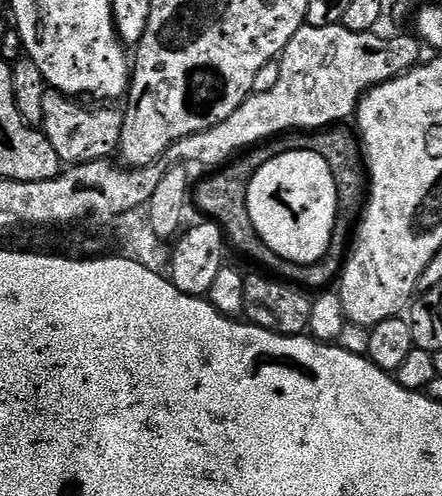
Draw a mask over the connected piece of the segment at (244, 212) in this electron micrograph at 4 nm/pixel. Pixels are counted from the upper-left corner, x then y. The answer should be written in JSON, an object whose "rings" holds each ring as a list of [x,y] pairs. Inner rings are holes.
{"rings":[[[331,126],[321,130],[302,130],[297,134],[283,134],[273,136],[271,140],[263,140],[261,144],[256,144],[253,148],[243,151],[237,158],[229,161],[225,166],[219,167],[213,174],[206,174],[199,184],[197,181],[192,188],[193,207],[195,204],[206,215],[203,217],[209,218],[211,221],[222,218],[218,227],[222,229],[223,236],[226,237],[234,232],[238,238],[242,238],[246,244],[250,244],[252,250],[258,254],[253,263],[261,266],[262,263],[268,262],[265,269],[267,273],[291,284],[297,284],[306,290],[311,290],[310,288],[318,288],[314,290],[329,289],[339,279],[342,265],[345,264],[348,255],[348,245],[351,243],[352,233],[359,223],[368,199],[368,165],[364,159],[364,149],[359,137],[353,131],[351,132],[346,129],[346,126]],[[296,150],[308,150],[312,154],[320,154],[320,158],[324,158],[324,162],[328,162],[328,170],[332,170],[332,178],[336,182],[336,194],[338,195],[338,221],[334,227],[332,242],[324,254],[324,258],[311,264],[293,264],[279,258],[259,238],[257,230],[252,226],[252,218],[248,214],[246,198],[240,198],[242,180],[253,178],[258,167],[264,162],[285,152],[295,152]],[[220,188],[226,188],[226,190],[234,188],[238,192],[222,192],[222,194],[236,194],[236,196],[222,198],[222,204],[220,204],[220,196],[222,196]]]}

